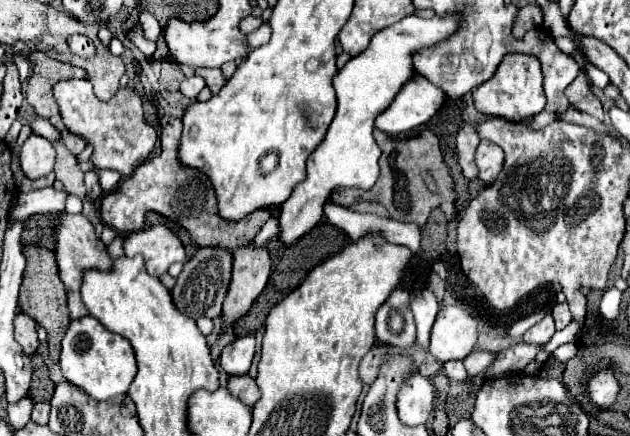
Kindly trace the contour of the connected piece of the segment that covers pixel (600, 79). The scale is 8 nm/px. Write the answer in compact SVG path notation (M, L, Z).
M586 62L586 74L592 78L592 84L594 86L598 86L598 88L604 88L610 80L608 80L608 76L602 72L602 70L596 70L592 64L588 64Z

